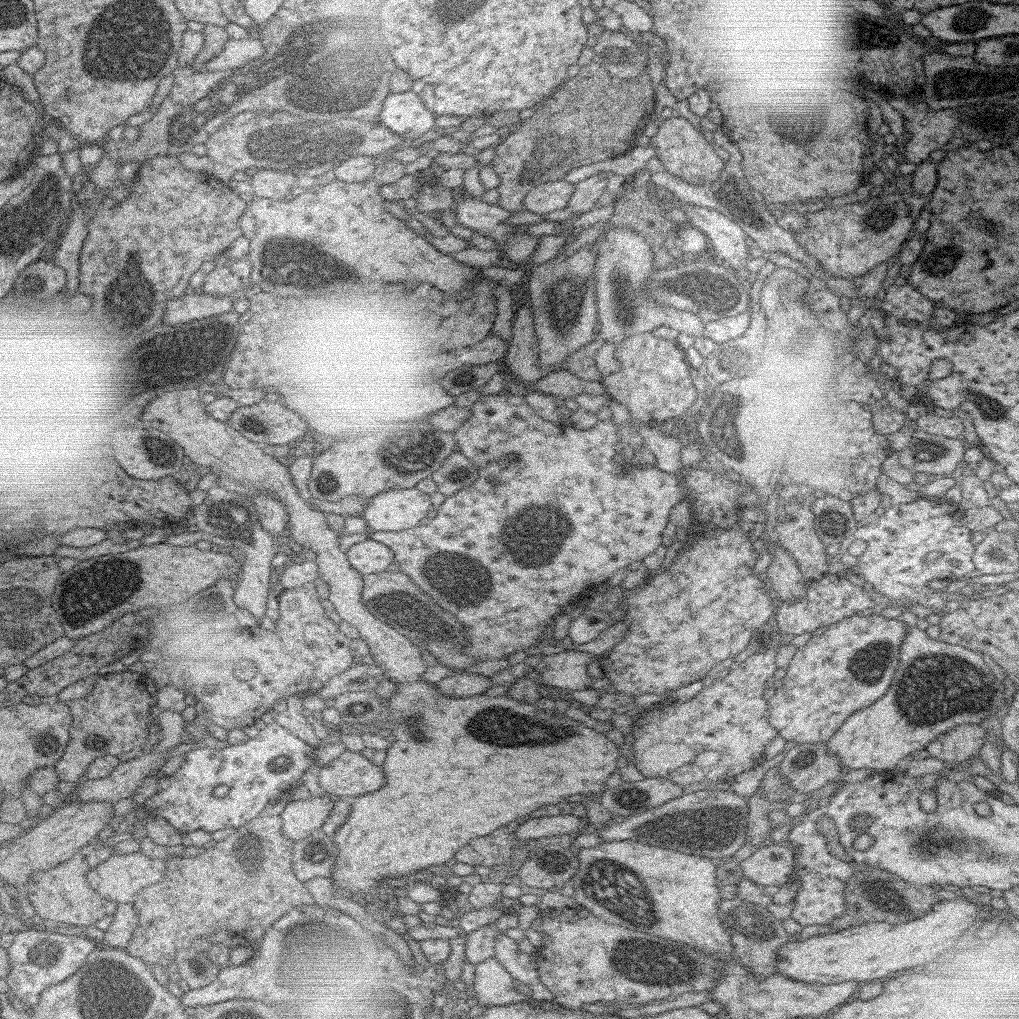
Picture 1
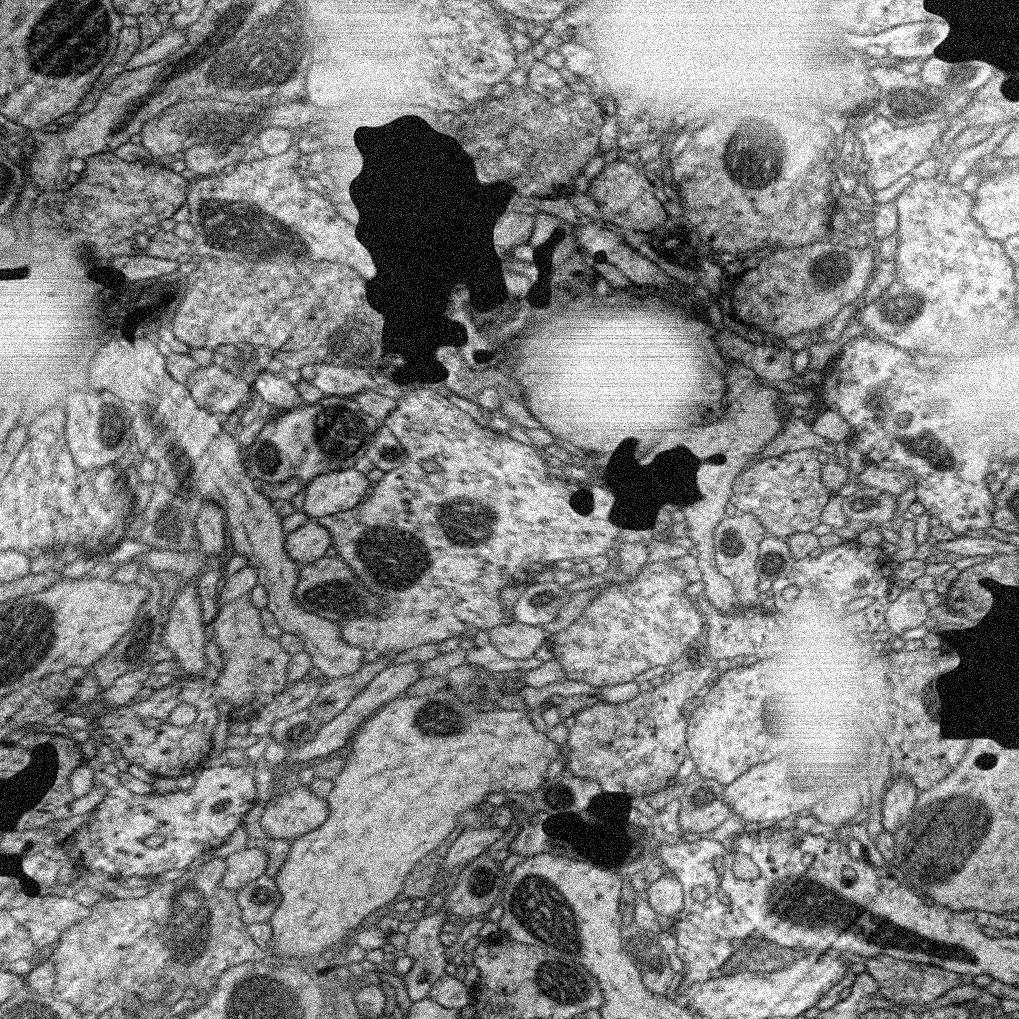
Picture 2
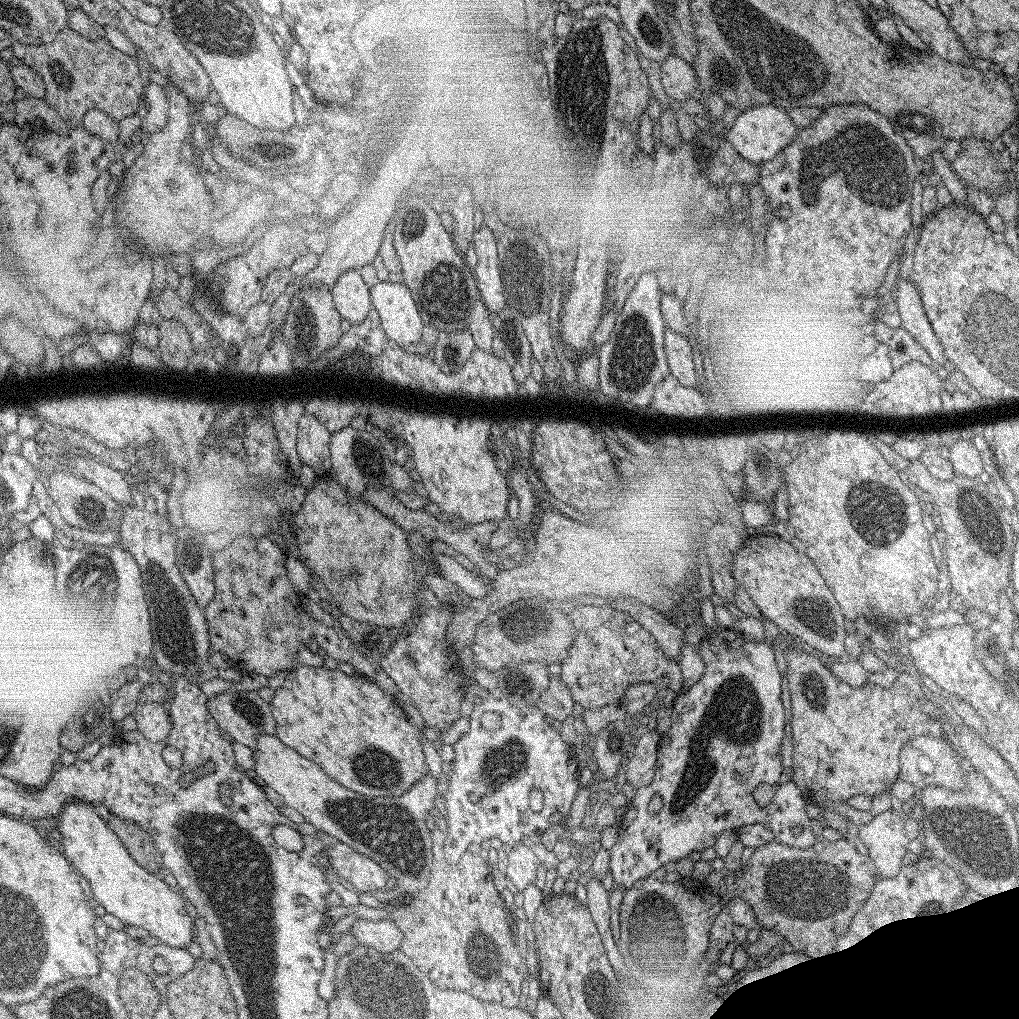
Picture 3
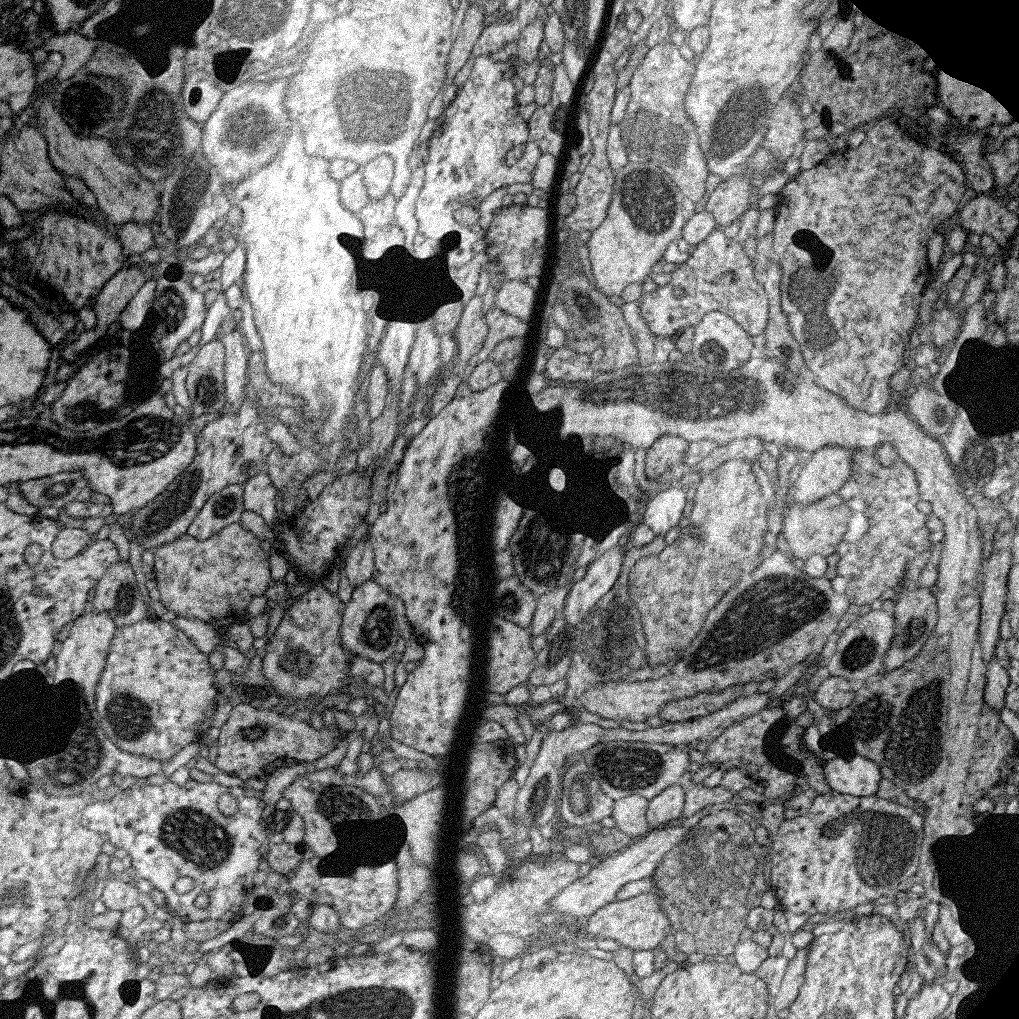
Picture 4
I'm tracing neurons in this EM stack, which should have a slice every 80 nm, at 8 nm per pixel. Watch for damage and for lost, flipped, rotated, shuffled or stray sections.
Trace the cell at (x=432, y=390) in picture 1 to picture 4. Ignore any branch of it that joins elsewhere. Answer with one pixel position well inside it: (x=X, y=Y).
(x=603, y=572)

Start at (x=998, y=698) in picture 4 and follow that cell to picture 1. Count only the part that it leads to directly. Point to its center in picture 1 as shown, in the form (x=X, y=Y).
(x=259, y=4)

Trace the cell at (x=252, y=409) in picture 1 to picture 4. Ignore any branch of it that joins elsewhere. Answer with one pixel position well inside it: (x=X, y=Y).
(x=663, y=452)

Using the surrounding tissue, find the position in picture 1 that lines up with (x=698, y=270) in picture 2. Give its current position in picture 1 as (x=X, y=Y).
(x=748, y=216)

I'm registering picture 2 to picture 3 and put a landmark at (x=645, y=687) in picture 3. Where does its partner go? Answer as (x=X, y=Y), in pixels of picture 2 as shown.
(x=823, y=473)

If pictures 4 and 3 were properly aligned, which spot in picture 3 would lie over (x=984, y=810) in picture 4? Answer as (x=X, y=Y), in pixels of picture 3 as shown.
(x=890, y=50)

